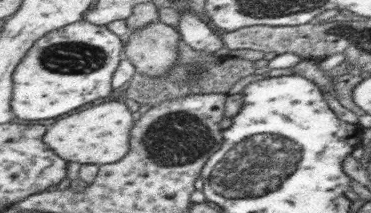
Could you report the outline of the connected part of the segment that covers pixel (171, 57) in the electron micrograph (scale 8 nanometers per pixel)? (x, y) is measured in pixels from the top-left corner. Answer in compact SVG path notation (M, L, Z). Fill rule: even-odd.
M152 21L140 29L134 29L125 34L124 56L132 66L134 72L146 75L148 78L159 78L175 68L179 62L179 42L182 39L179 32L167 23Z

